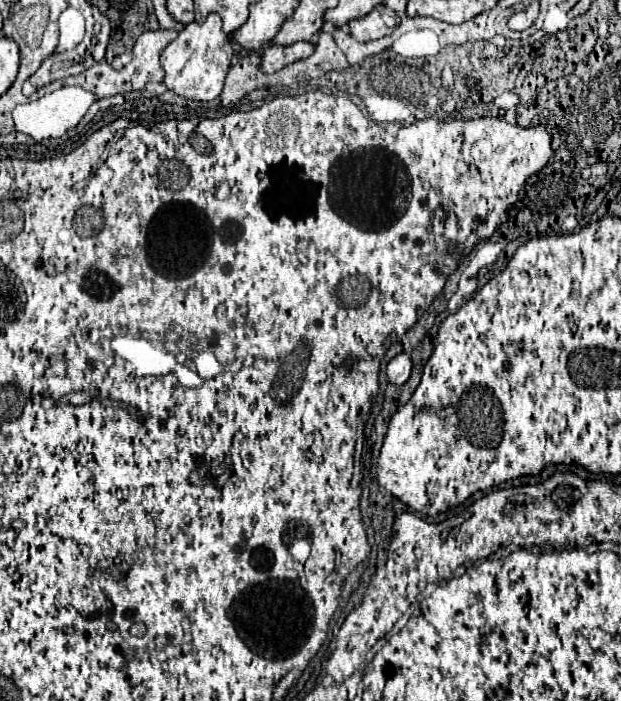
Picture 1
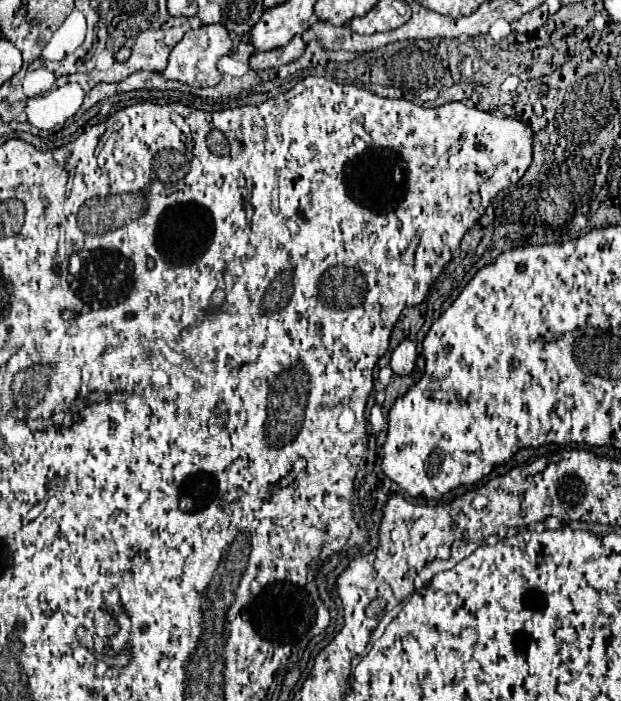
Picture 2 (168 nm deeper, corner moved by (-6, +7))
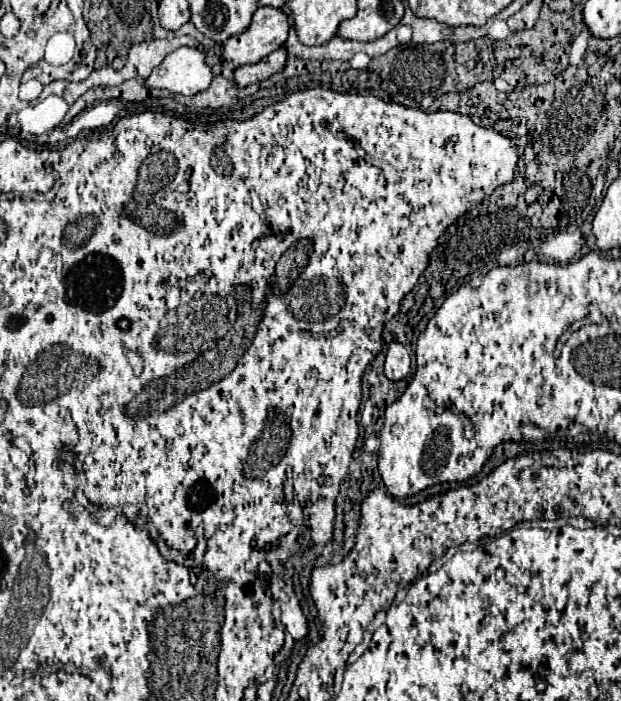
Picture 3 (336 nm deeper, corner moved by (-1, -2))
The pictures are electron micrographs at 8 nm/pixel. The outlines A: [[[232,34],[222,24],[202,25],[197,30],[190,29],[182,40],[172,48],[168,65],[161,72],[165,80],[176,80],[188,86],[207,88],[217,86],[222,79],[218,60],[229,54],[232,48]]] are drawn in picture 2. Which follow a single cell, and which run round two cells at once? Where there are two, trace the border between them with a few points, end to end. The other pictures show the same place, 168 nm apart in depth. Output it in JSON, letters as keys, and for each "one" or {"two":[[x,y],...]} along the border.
{"A":"one"}

